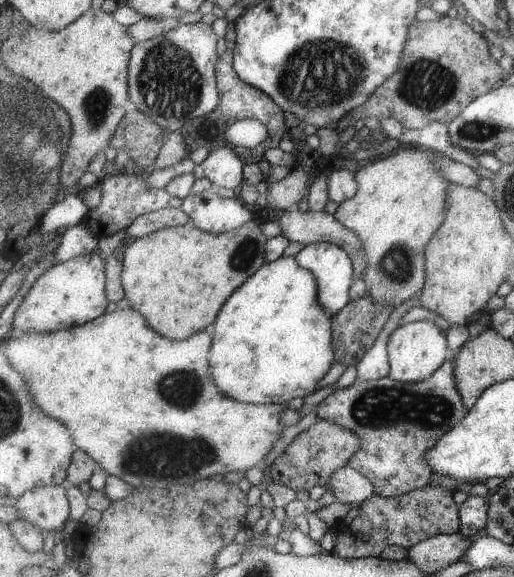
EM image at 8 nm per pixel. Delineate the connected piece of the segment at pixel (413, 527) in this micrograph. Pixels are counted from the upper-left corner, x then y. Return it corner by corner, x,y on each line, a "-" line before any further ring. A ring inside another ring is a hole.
423,483
419,489
396,497
373,495
358,506
359,514
348,525
341,524
336,530
334,553
346,559
379,557
381,552
396,544
410,549
422,540
435,535
460,532
461,504
453,500
454,491

